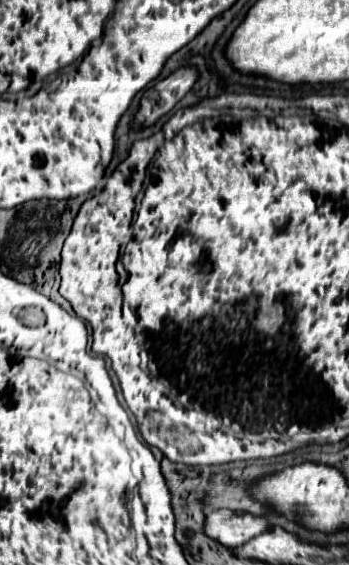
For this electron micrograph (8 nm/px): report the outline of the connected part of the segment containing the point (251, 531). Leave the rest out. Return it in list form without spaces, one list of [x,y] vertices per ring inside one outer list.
[[[217,509],[205,517],[203,533],[225,545],[225,547],[237,547],[245,541],[261,535],[267,531],[267,521],[261,517],[253,517],[249,513],[235,513],[229,509]]]

